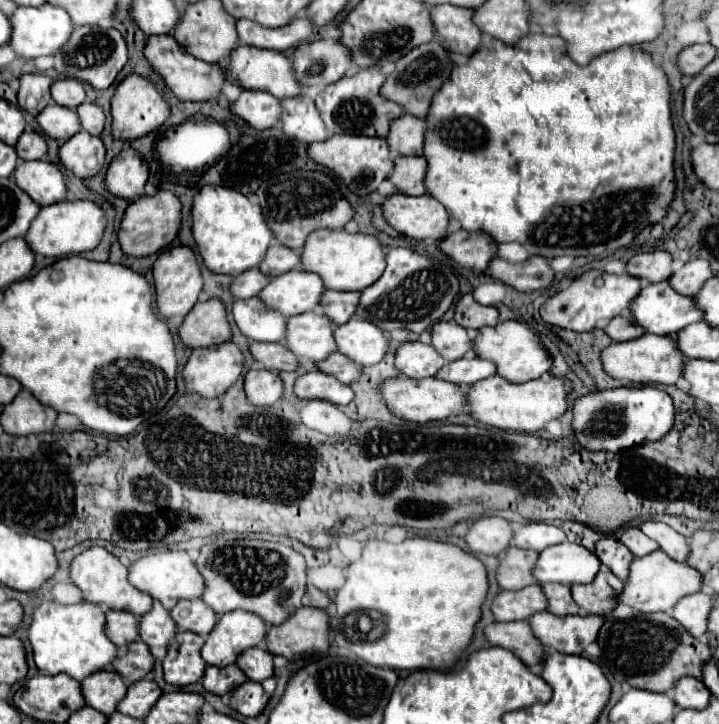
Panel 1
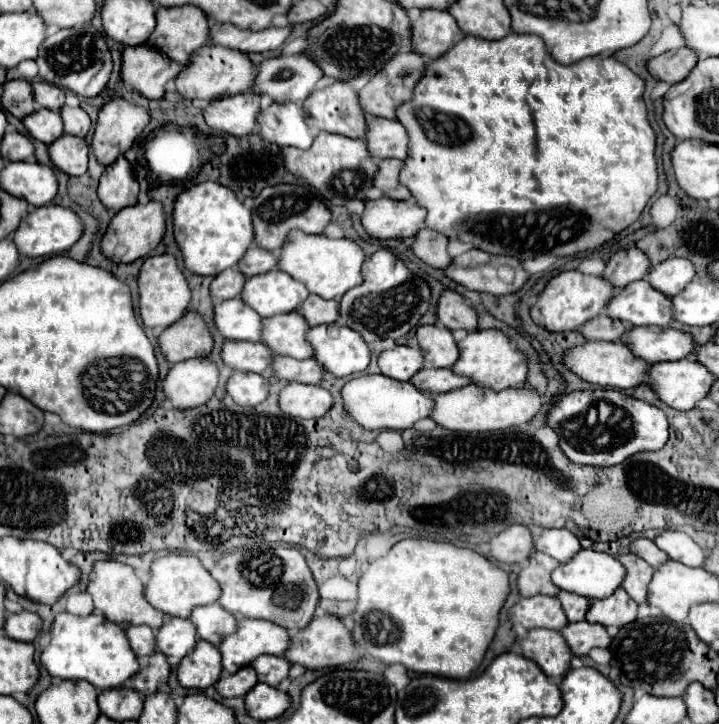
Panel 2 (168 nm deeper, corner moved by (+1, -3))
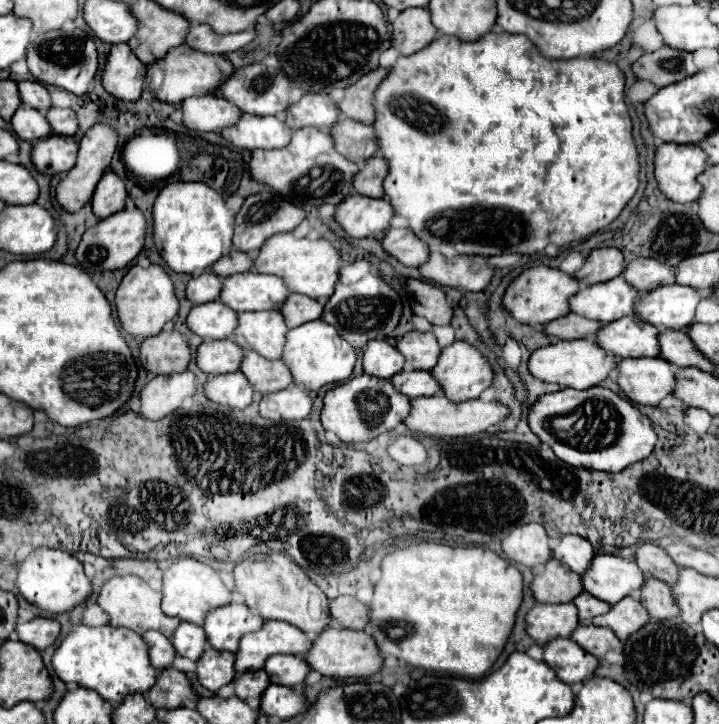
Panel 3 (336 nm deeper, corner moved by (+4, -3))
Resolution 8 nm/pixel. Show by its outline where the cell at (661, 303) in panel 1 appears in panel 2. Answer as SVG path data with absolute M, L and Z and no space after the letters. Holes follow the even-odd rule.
M639 280L613 296L607 316L613 316L631 326L661 326L671 322L671 298L657 292L649 282Z

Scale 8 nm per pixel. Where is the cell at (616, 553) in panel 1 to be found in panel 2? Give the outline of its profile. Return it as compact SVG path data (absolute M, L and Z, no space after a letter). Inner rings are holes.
M617 554L615 556L627 570L625 580L623 580L623 590L635 600L635 602L645 602L647 600L647 582L651 580L653 568L641 560L635 554Z

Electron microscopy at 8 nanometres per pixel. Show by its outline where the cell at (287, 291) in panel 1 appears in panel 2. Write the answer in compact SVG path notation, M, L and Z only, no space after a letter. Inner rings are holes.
M271 270L261 276L251 276L245 284L243 300L263 318L287 312L301 312L309 290L283 270Z

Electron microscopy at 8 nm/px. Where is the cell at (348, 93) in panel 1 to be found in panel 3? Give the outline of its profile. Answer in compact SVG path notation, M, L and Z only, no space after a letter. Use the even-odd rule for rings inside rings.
M304 94L296 104L290 104L288 110L284 112L284 122L292 128L304 128L304 126L314 126L314 128L326 128L338 120L338 108L326 94Z

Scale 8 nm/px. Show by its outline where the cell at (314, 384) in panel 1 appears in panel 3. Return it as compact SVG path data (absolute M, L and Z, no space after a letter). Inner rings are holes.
M298 386L266 394L260 400L260 416L270 420L302 420L310 414L310 410L312 410L312 400Z

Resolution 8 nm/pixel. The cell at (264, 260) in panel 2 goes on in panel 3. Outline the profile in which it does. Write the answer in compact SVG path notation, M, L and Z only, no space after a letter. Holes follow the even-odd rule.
M228 252L226 256L222 256L222 260L216 260L216 264L210 266L210 270L214 274L218 274L220 278L226 278L226 276L232 276L232 274L238 274L238 272L248 272L252 270L252 256L246 254L246 252Z

